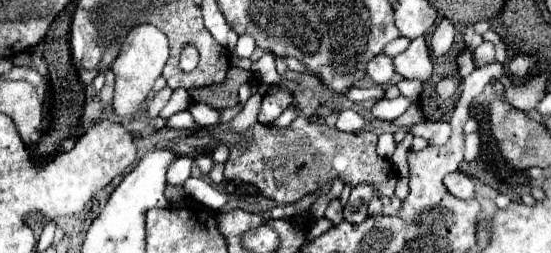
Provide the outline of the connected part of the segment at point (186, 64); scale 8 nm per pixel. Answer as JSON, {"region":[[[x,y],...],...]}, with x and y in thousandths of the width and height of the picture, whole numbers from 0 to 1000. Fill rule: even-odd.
{"region":[[[338,186],[327,225],[327,265],[334,281],[348,281],[359,257],[359,202],[352,186]]]}

